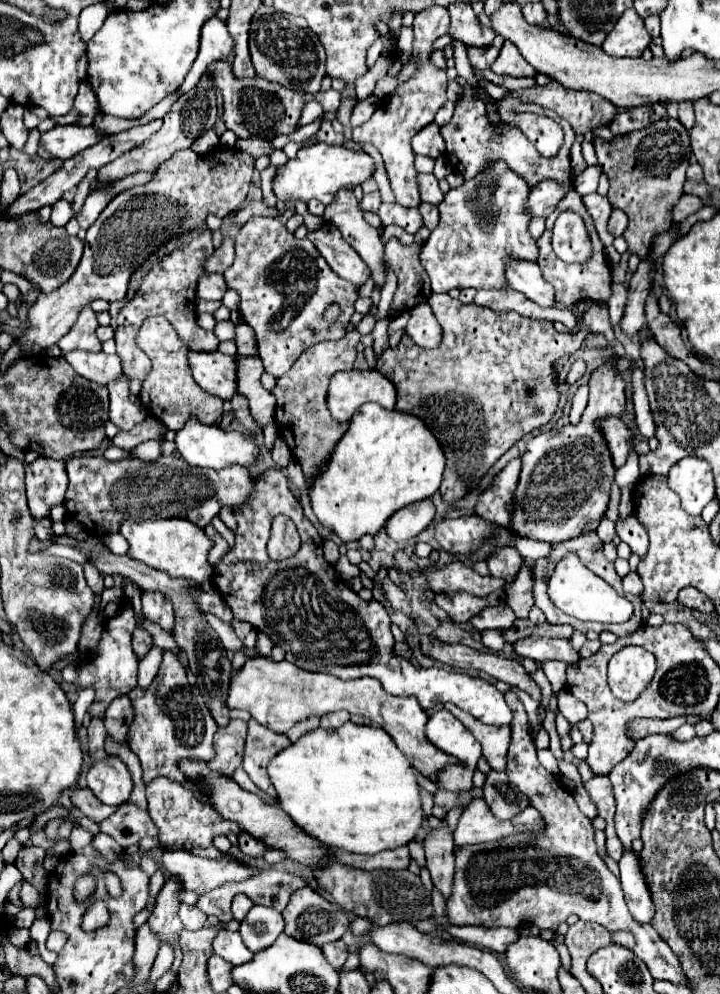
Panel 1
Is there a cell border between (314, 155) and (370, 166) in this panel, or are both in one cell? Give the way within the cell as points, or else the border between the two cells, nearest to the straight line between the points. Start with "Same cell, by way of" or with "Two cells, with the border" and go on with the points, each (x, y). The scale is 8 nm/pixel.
Same cell, by way of (342, 165)

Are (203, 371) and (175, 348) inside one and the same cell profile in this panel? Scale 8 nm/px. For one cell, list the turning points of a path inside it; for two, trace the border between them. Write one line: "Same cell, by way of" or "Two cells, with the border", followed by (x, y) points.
Two cells, with the border (191, 351), (188, 359), (194, 381), (206, 393), (220, 397), (225, 402)

